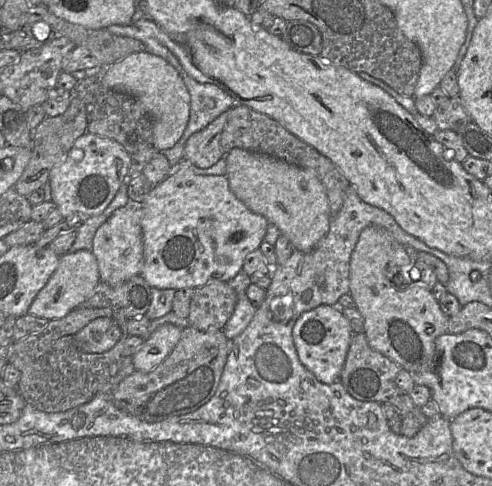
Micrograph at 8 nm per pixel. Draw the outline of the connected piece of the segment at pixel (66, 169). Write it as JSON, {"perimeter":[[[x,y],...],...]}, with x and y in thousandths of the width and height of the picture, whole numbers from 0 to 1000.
{"perimeter":[[[175,272],[100,358],[106,414],[128,451],[205,440],[234,405],[262,354],[264,317],[234,288]]]}

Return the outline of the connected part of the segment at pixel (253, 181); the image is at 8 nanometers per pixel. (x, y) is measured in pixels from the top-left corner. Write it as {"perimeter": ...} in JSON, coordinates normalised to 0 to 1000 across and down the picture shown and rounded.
{"perimeter":[[[474,305],[459,319],[459,364],[472,397],[512,436],[537,444],[549,461],[565,467],[598,512],[634,516],[661,488],[671,467],[671,428],[659,385],[636,350],[612,346],[553,321]]]}

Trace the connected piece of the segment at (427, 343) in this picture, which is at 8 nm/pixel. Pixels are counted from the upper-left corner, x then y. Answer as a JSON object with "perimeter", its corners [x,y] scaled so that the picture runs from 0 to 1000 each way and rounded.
{"perimeter":[[[768,463],[738,471],[713,523],[709,549],[709,605],[722,634],[740,656],[740,689],[750,712],[807,747],[833,770],[876,763],[888,753],[884,702],[888,693],[911,685],[913,654],[892,632],[876,597],[858,578],[837,578],[833,558],[839,533],[833,533],[827,510],[807,498],[793,479]]]}

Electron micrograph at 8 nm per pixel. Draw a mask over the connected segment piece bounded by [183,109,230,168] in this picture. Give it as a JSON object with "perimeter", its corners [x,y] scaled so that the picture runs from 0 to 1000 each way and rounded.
{"perimeter":[[[467,224],[445,237],[415,265],[390,276],[376,296],[372,325],[404,346],[425,346],[441,335],[455,321],[447,302],[447,284],[465,237]]]}

